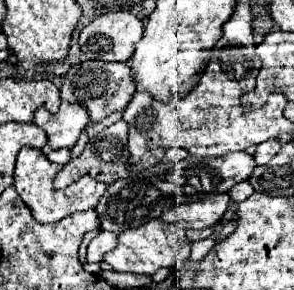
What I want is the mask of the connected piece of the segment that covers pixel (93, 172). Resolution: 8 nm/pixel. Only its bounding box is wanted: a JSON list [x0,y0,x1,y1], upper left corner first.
[54,120,130,190]

